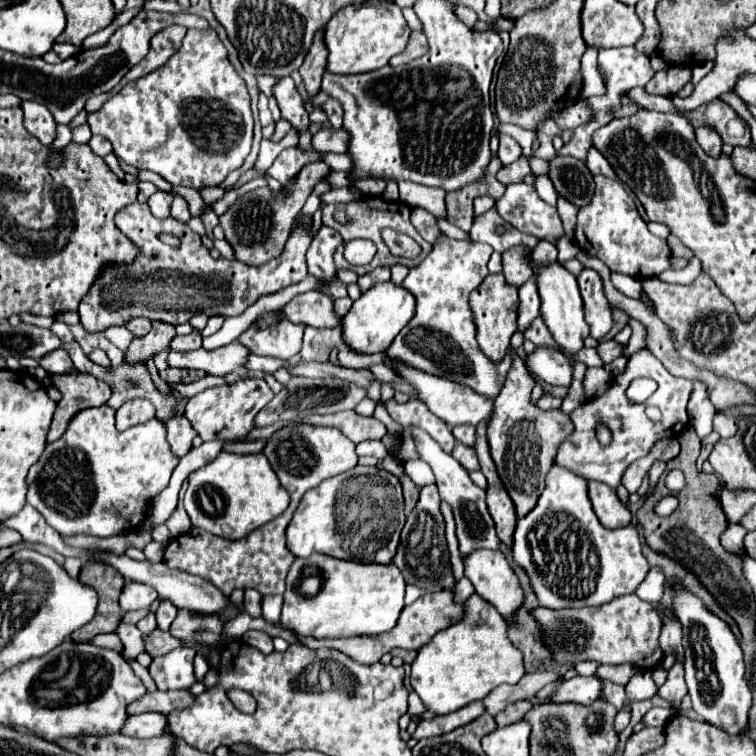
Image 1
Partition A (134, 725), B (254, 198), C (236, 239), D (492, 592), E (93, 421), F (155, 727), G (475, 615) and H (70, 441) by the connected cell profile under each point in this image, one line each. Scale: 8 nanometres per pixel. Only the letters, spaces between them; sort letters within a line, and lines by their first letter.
A F
B C
D
E H
G

